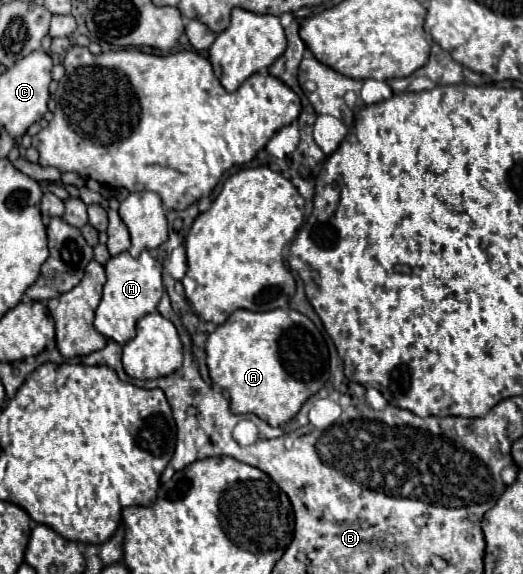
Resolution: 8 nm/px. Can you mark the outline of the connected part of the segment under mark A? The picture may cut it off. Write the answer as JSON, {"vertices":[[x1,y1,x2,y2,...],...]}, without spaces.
{"vertices":[[246,309,234,311,224,325,218,325,206,341,206,363,210,379,230,395,230,411,236,415,252,413,272,427,288,423,308,397,318,393,328,381,328,349,316,325,294,309,274,309,254,313]]}

